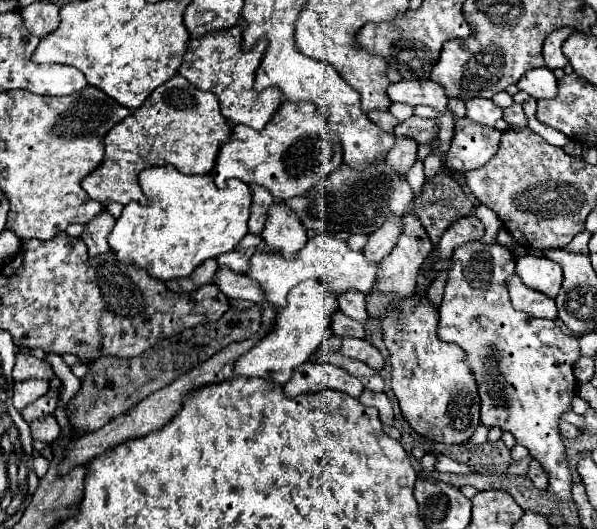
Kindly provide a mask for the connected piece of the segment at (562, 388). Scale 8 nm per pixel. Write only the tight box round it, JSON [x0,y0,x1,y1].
[439,243,581,503]

